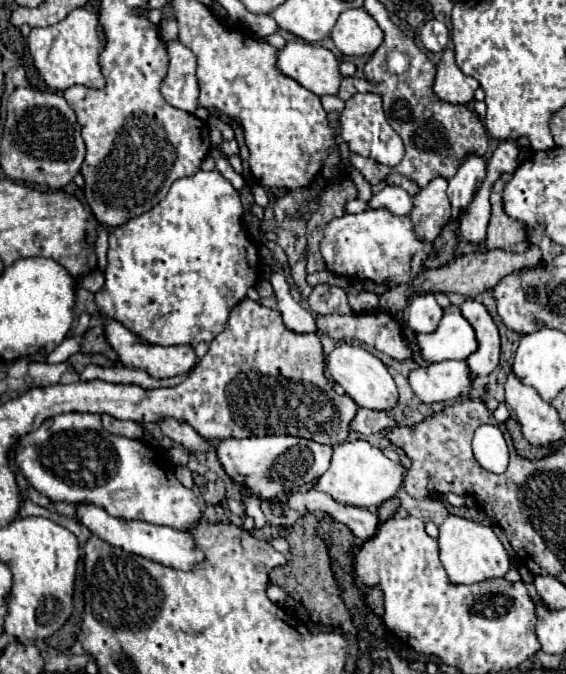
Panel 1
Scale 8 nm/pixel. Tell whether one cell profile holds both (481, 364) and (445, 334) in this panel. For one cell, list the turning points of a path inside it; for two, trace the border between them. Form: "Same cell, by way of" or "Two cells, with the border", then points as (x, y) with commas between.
Two cells, with the border (458, 307), (462, 315), (470, 322), (470, 325), (474, 327), (476, 339), (478, 340), (478, 350), (475, 350), (475, 353), (472, 353), (465, 360)

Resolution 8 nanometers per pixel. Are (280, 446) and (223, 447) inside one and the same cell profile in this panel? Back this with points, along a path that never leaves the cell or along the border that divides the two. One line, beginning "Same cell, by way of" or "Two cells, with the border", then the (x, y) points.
Same cell, by way of (251, 451)

